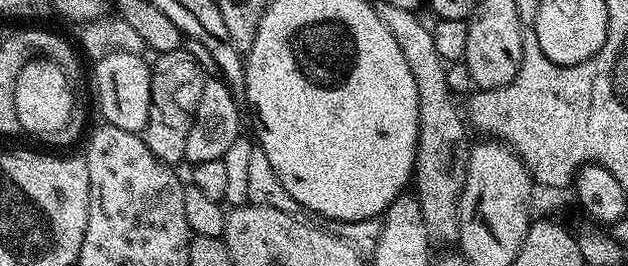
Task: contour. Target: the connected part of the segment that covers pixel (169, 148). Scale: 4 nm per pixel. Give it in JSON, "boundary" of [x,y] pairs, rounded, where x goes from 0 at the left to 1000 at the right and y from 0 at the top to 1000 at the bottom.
{"boundary":[[[295,184],[258,199],[240,248],[239,305],[239,440],[228,485],[228,515],[239,575],[269,620],[291,617],[296,575],[296,511],[303,504],[303,470],[315,410],[315,376],[322,365],[322,320],[328,271]]]}

